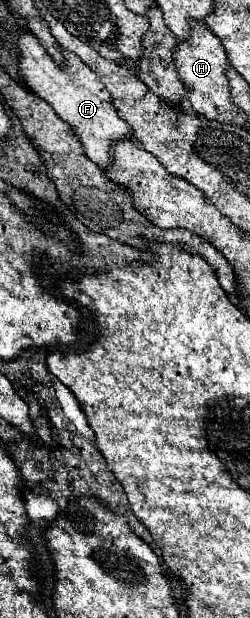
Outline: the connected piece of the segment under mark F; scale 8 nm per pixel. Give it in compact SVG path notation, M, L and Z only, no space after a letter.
M21 34L19 36L19 54L21 54L21 74L25 78L25 82L29 84L29 88L39 96L43 98L47 104L51 104L51 108L57 112L57 116L67 122L79 136L81 144L85 146L85 154L101 168L101 170L107 170L111 164L113 164L113 146L115 142L121 142L121 140L131 140L135 142L133 138L133 128L119 118L115 106L113 106L113 98L111 94L107 94L107 90L101 86L101 80L97 78L97 74L93 74L93 70L89 70L85 66L85 62L81 62L81 58L73 52L65 52L65 66L59 68L59 64L53 62L53 58L45 52L45 48L37 42L37 38L33 34Z

